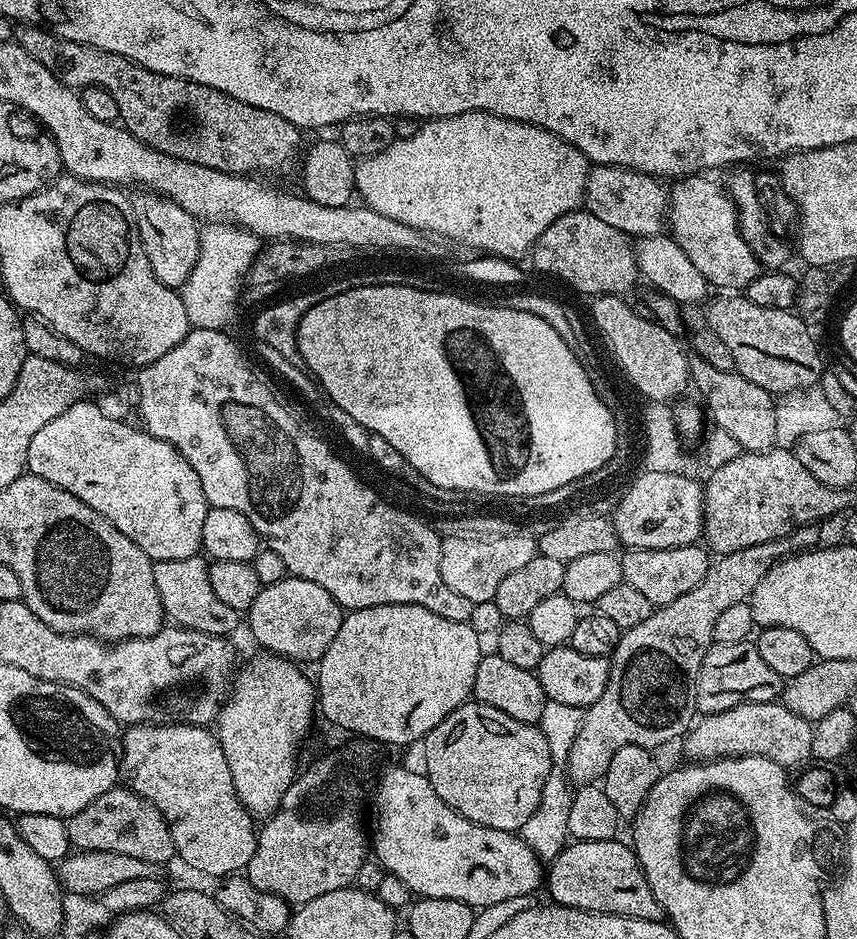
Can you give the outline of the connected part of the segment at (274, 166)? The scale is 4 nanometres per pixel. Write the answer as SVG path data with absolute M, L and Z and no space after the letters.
M20 24L14 40L66 86L104 88L118 102L120 120L130 135L170 158L233 174L260 174L256 172L280 172L290 167L300 148L301 129L270 110L246 106L222 90L146 70L122 54L70 42L39 24Z

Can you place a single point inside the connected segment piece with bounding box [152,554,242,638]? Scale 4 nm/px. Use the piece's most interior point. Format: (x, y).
(183, 584)

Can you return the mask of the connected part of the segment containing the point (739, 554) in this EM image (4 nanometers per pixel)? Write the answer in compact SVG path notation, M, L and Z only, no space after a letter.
M807 524L781 540L762 542L758 546L734 550L730 554L713 559L708 565L706 578L702 578L702 582L694 586L694 590L682 594L682 598L674 598L674 602L659 605L650 614L650 618L646 618L646 622L638 622L638 626L621 631L618 646L610 657L610 674L606 690L602 690L602 698L598 698L598 702L584 709L582 726L578 726L578 738L574 738L574 746L570 748L566 775L573 785L583 786L599 781L606 766L610 766L610 758L614 758L614 750L622 750L622 746L633 744L659 750L663 744L668 744L671 740L679 741L691 729L698 712L696 683L700 663L702 658L706 658L706 650L714 642L712 631L718 614L722 614L726 606L734 606L734 602L751 601L752 591L773 564L783 560L785 556L817 547L821 543L820 530L815 524Z

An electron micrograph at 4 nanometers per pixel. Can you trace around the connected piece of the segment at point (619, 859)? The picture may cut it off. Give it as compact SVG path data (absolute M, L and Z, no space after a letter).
M617 838L606 842L572 840L552 859L546 868L546 888L551 903L587 912L605 912L611 916L629 916L639 920L665 919L650 882L636 860L636 849L631 843Z

